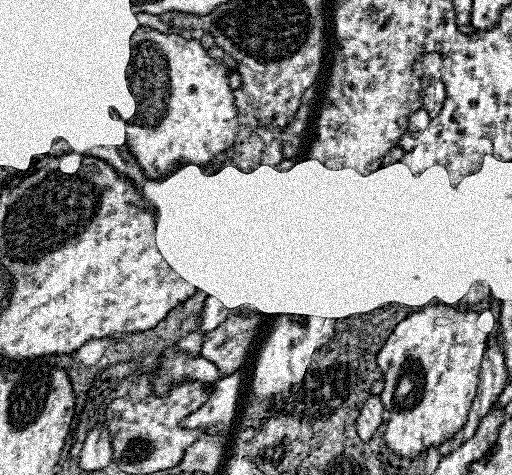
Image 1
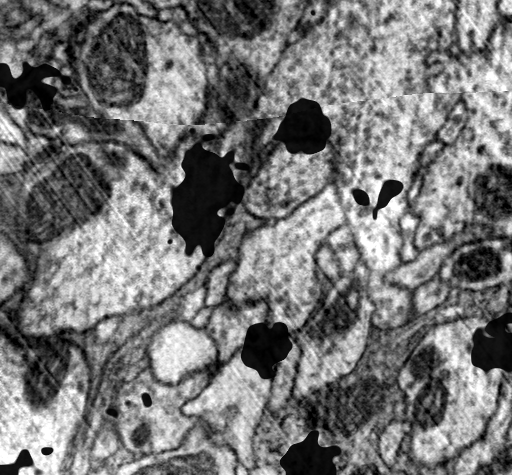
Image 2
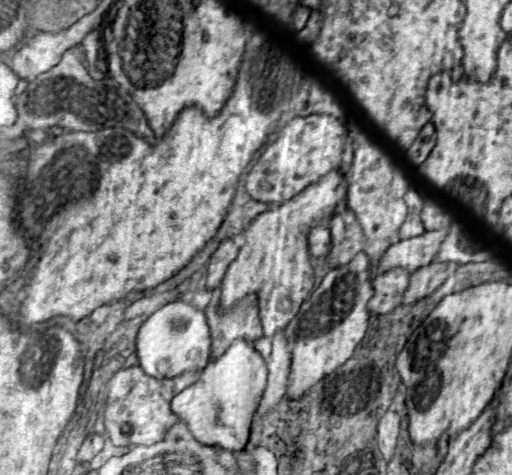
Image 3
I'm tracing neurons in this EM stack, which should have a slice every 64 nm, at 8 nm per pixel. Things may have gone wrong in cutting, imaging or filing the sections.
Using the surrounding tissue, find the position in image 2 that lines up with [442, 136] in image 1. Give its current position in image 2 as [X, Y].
[464, 155]

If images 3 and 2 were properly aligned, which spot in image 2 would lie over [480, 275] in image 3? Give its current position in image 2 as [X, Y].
[467, 306]

